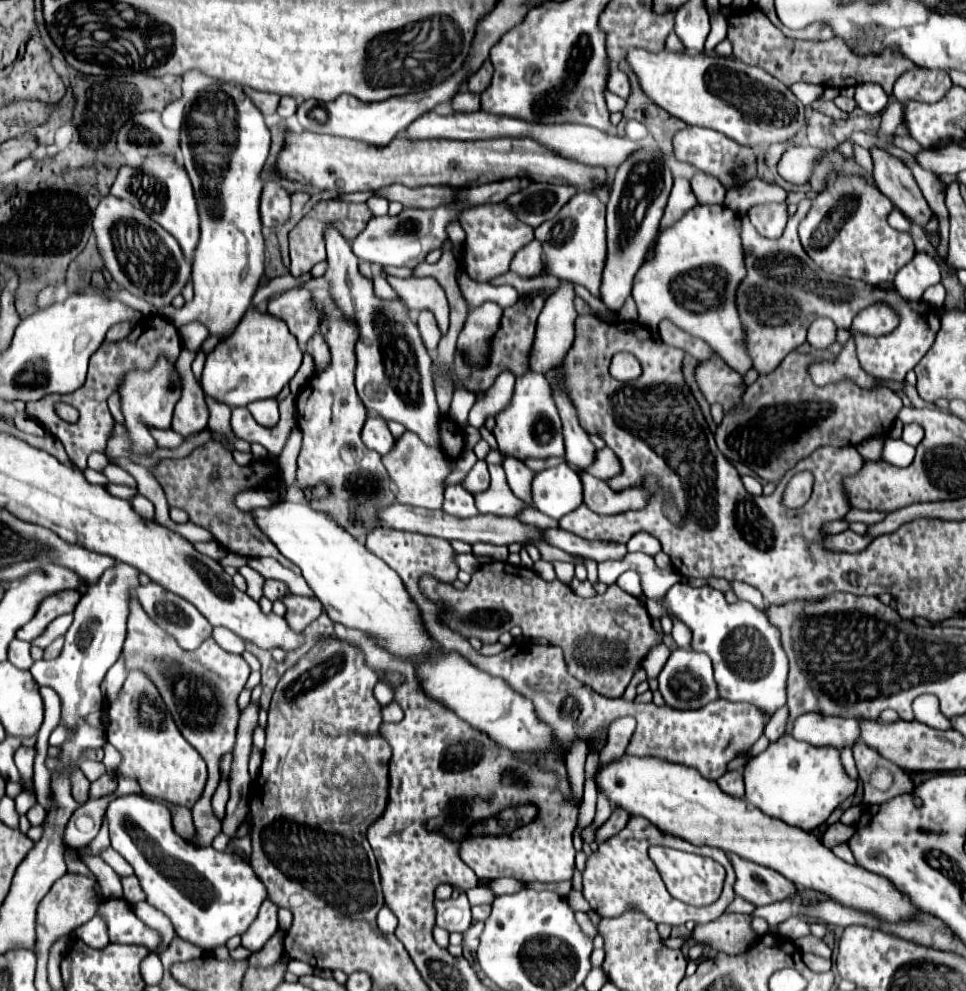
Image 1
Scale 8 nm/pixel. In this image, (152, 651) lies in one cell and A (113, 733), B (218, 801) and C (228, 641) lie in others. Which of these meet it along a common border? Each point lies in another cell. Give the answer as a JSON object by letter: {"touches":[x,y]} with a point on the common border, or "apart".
{"A":{"touches":[202,758]},"B":{"touches":[211,803]},"C":{"touches":[223,648]}}

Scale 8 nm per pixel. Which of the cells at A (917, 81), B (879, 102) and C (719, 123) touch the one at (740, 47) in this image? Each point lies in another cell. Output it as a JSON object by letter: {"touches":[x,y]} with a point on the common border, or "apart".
{"A":{"touches":[896,81]},"B":{"touches":[877,83]},"C":{"touches":[763,69]}}

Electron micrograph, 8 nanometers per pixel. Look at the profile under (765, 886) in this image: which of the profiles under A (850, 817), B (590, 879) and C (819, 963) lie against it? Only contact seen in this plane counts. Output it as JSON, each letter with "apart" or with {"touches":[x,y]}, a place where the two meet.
{"A":"apart","B":{"touches":[734,874]},"C":"apart"}

